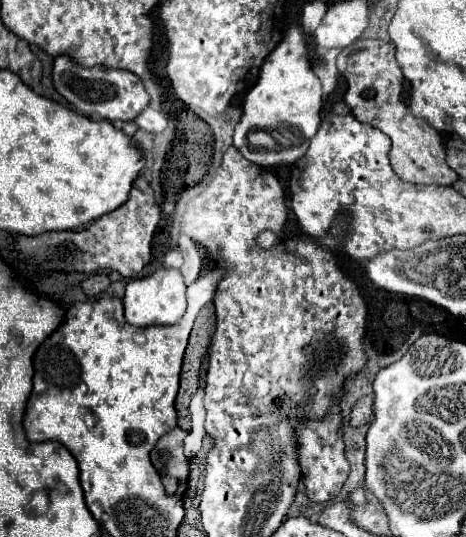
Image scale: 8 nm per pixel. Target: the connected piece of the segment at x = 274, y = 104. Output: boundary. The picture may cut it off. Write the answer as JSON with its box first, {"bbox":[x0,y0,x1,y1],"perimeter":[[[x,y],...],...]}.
{"bbox":[233,25,323,167],"perimeter":[[[301,25],[289,27],[285,39],[265,59],[257,85],[245,97],[243,115],[233,133],[233,147],[259,167],[295,163],[305,155],[309,141],[319,129],[323,93],[307,59],[305,31]]]}

